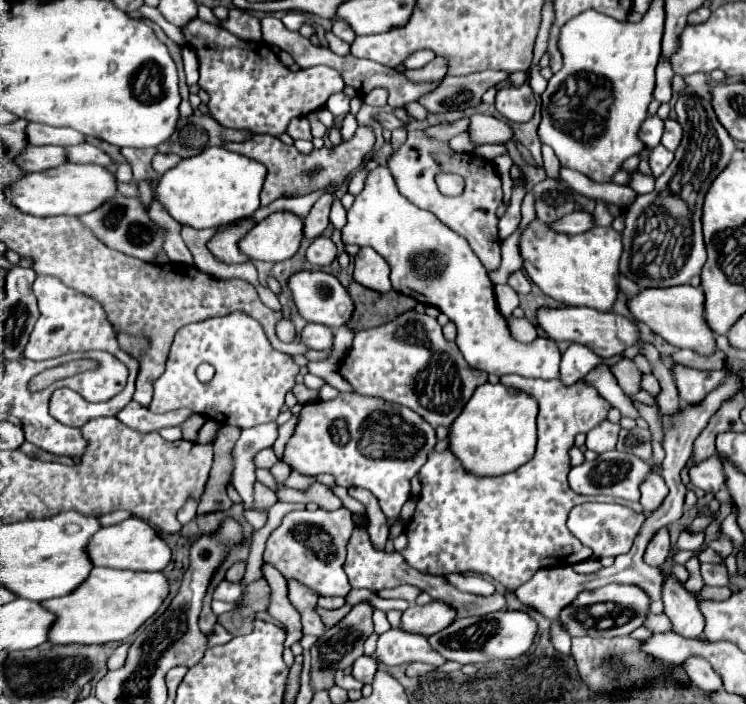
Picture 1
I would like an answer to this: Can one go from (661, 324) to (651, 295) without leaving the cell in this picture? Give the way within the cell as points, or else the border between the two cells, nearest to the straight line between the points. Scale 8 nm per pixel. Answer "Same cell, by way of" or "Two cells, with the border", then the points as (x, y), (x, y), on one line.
Same cell, by way of (660, 310)

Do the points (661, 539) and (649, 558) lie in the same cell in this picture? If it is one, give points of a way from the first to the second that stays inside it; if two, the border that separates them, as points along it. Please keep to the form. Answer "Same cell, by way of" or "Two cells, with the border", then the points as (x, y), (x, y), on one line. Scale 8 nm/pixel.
Same cell, by way of (656, 549)

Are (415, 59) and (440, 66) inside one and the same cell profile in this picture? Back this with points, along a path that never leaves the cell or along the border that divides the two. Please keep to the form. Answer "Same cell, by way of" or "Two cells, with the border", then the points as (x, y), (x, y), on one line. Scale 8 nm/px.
Two cells, with the border (407, 69), (423, 68), (424, 66), (426, 66), (426, 64), (429, 64), (436, 56)

